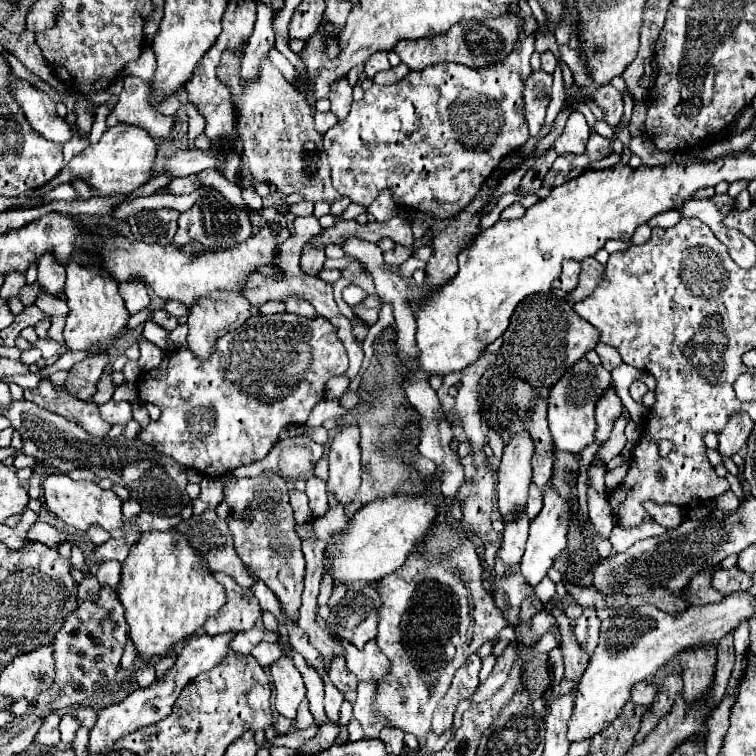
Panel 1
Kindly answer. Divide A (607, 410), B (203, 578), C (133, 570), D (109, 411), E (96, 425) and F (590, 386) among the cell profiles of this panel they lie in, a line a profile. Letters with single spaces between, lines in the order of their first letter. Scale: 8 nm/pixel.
A
B C
D
E
F

